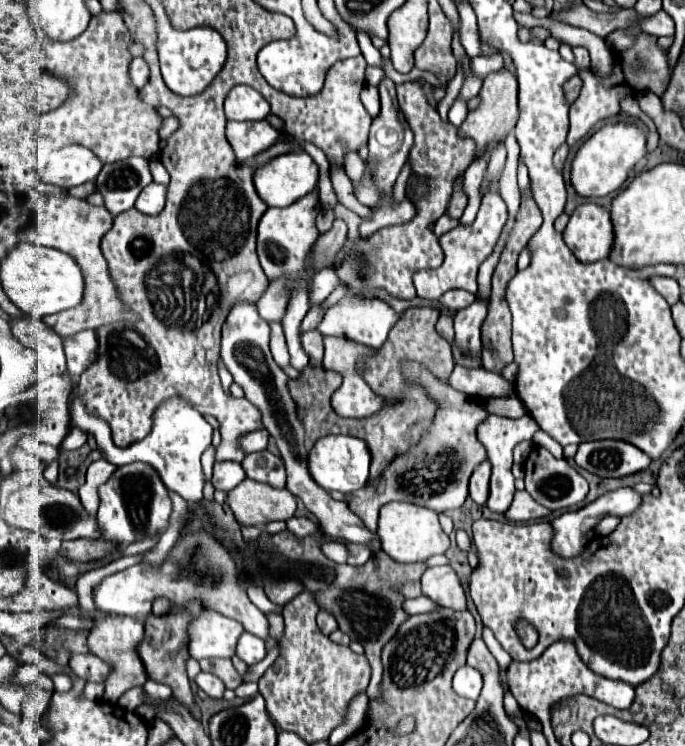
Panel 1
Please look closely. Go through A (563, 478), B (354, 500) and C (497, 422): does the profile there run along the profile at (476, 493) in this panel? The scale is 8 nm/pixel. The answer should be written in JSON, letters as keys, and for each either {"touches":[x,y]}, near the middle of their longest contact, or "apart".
{"A":"apart","B":{"touches":[470,476]},"C":{"touches":[489,481]}}

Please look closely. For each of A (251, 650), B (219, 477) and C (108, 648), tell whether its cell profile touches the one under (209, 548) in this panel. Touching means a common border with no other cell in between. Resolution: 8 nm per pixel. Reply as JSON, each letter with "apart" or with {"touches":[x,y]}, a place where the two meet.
{"A":{"touches":[255,635]},"B":"apart","C":{"touches":[127,615]}}

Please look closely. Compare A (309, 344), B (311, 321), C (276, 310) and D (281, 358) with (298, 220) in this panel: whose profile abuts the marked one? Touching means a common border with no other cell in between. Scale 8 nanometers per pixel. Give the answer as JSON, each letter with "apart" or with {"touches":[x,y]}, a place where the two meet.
{"A":{"touches":[303,348]},"B":{"touches":[302,320]},"C":{"touches":[286,291]},"D":{"touches":[286,342]}}

